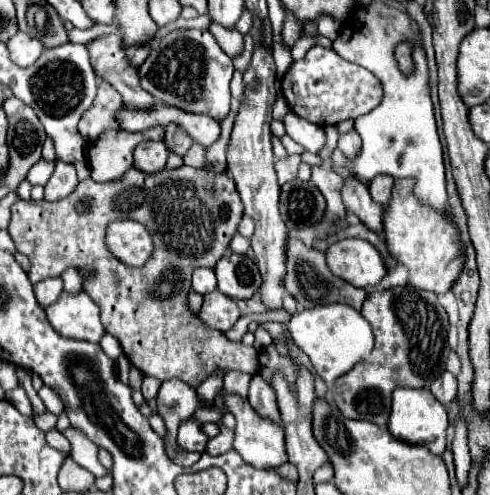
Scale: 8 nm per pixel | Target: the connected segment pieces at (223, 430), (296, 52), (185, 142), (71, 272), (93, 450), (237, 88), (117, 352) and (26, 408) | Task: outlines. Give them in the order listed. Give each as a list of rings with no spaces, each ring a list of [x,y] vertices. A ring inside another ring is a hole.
[[[218,422],[218,426],[220,426],[220,434],[214,436],[212,440],[208,440],[206,450],[204,450],[210,456],[220,456],[220,454],[232,450],[232,436],[234,436],[234,432],[230,428],[226,428],[222,422]]]
[[[306,36],[306,38],[300,38],[300,40],[292,46],[292,58],[294,58],[294,60],[300,60],[300,58],[302,58],[314,44],[318,44],[318,42],[326,42],[326,46],[332,48],[332,42],[330,42],[328,38],[324,38],[324,36],[316,36],[316,38]]]
[[[168,124],[166,126],[166,144],[170,146],[172,152],[184,156],[184,152],[188,152],[188,148],[192,146],[192,138],[178,124]]]
[[[76,268],[64,270],[60,278],[64,280],[64,290],[66,290],[66,292],[70,292],[70,294],[78,294],[78,292],[80,292],[80,288],[82,288],[82,278],[80,278],[80,274],[78,274]]]
[[[68,428],[68,430],[64,432],[64,436],[70,440],[70,456],[78,466],[86,468],[86,470],[92,472],[96,478],[106,474],[106,468],[98,462],[98,446],[96,446],[96,444],[92,444],[82,432],[78,432],[78,430],[74,430],[74,428]]]
[[[235,70],[234,72],[235,73],[233,74],[230,83],[231,95],[242,102],[242,100],[244,100],[244,83],[242,73],[240,73],[239,70]]]
[[[104,334],[104,338],[100,340],[100,346],[104,348],[104,352],[106,352],[108,356],[112,356],[113,360],[116,360],[123,354],[120,342],[118,342],[114,336],[110,336],[110,334]]]
[[[18,386],[12,391],[6,392],[5,398],[10,401],[21,414],[26,416],[33,415],[32,405],[25,390],[21,386]]]

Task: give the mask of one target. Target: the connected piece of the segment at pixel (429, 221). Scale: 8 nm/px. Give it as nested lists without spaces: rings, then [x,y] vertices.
[[[394,180],[392,188],[392,200],[384,208],[382,216],[384,234],[386,234],[386,246],[390,256],[404,264],[408,268],[408,284],[420,290],[430,290],[436,294],[448,292],[456,280],[456,272],[460,272],[460,240],[456,240],[456,224],[452,224],[452,216],[440,216],[438,212],[432,212],[432,208],[420,208],[416,204],[416,196],[412,196],[412,180]]]

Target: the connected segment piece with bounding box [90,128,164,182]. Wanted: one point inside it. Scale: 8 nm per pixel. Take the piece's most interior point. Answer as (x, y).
(110, 155)

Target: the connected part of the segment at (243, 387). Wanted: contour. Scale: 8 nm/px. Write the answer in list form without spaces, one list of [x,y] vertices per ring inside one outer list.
[[[230,372],[230,378],[224,378],[224,388],[228,388],[230,394],[240,394],[248,396],[248,386],[250,386],[252,376],[250,374],[240,374],[240,372]]]

